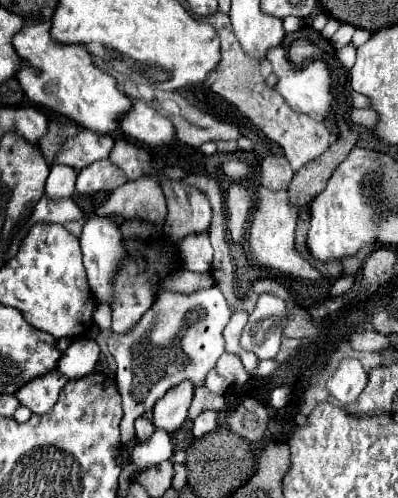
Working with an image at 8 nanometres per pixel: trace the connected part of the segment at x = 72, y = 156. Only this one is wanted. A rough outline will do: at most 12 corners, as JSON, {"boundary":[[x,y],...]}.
{"boundary":[[79,131],[55,163],[79,171],[107,159],[115,139]]}

